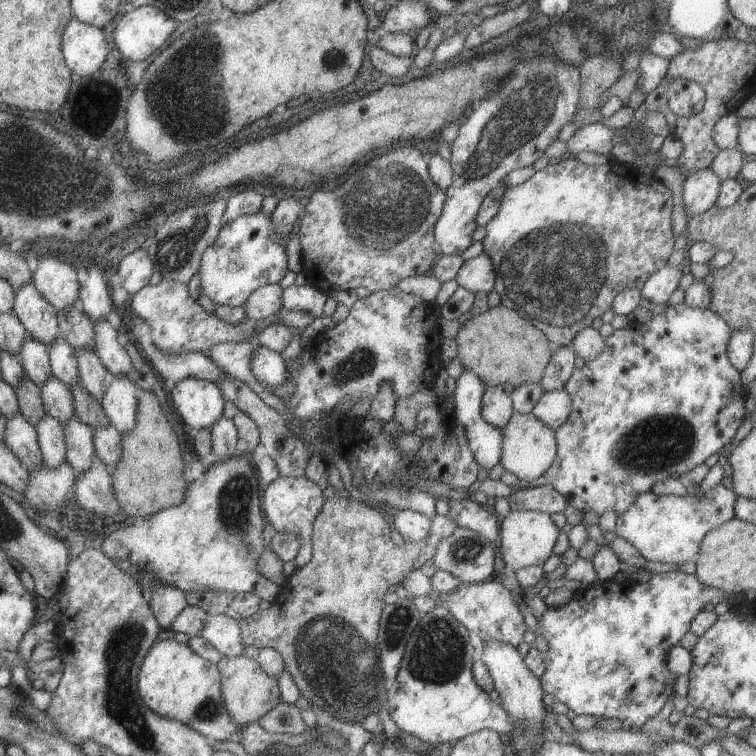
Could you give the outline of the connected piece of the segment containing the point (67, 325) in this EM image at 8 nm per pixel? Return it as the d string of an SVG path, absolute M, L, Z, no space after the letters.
M78 305L67 306L65 310L55 313L58 329L65 335L65 340L73 350L93 348L93 321L83 312Z

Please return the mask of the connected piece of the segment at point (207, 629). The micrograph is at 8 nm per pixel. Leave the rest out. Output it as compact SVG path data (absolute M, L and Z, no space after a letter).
M206 613L205 624L199 632L221 656L233 658L243 653L243 642L239 632L238 621L225 615Z

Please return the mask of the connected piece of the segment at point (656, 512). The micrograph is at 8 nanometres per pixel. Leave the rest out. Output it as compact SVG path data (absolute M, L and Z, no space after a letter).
M726 481L713 486L709 492L699 492L696 497L660 496L645 492L639 494L635 502L617 516L614 533L631 544L647 561L681 566L694 560L695 554L699 552L699 542L709 530L734 517L735 499L736 494Z

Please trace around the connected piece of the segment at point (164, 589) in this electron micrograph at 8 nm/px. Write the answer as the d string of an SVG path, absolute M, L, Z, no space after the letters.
M153 580L143 590L143 594L147 596L148 605L159 628L171 630L171 622L187 606L185 593L179 588L171 588L167 584Z

